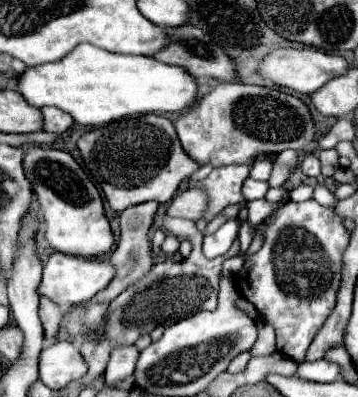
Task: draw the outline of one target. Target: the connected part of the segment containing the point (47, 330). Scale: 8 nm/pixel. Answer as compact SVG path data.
M46 297L40 299L40 321L42 321L42 327L44 327L44 337L46 339L54 339L58 335L62 317L64 317L64 313L58 305L54 305Z

